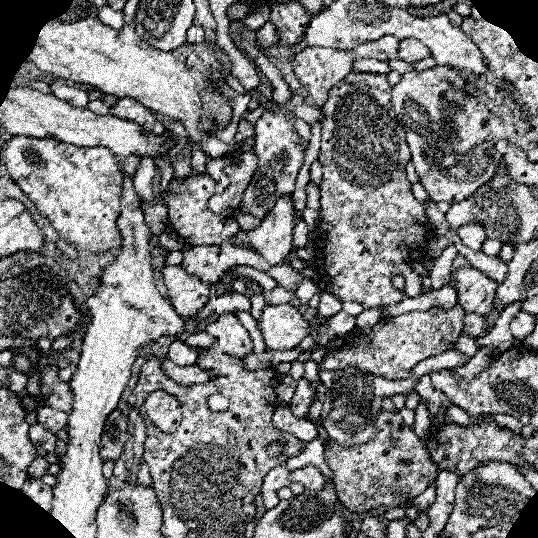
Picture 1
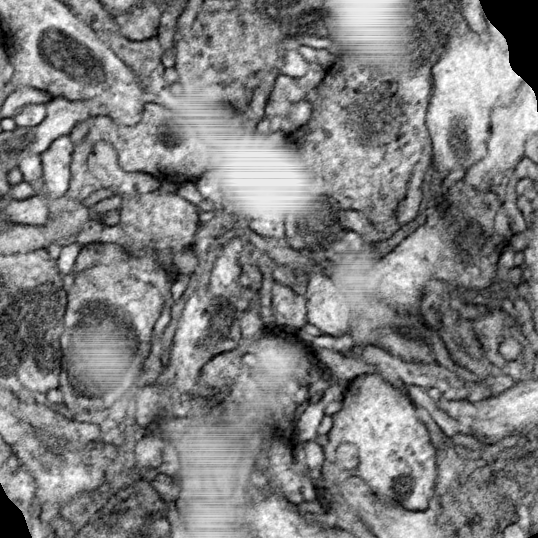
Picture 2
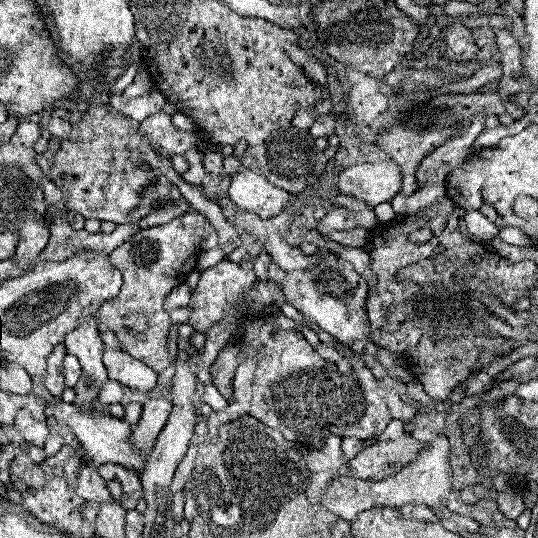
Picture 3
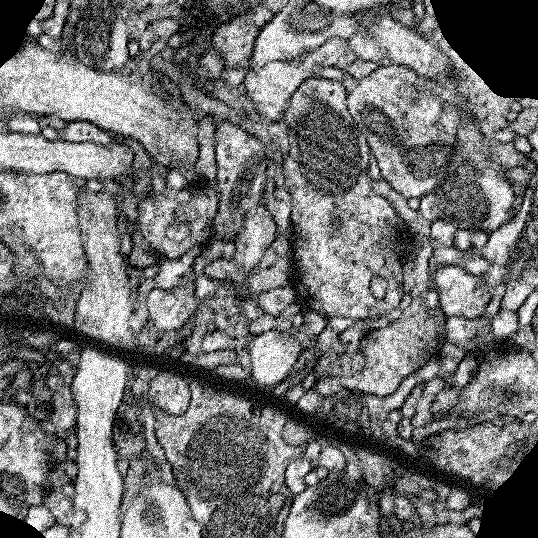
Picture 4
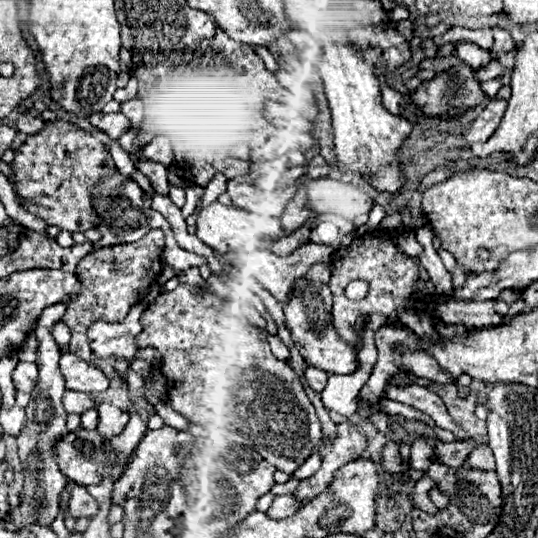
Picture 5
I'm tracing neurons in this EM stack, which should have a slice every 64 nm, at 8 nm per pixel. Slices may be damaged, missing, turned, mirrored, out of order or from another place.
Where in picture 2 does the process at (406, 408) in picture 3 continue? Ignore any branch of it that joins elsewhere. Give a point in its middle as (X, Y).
(115, 415)

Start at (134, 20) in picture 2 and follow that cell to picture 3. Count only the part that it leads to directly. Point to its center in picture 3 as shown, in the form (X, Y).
(35, 236)

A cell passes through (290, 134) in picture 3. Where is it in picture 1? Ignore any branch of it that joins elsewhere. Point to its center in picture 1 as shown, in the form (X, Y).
(227, 333)

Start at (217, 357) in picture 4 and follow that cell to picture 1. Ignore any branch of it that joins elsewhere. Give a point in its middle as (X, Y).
(201, 338)

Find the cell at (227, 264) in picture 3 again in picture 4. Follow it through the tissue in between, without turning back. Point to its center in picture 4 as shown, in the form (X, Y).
(342, 231)

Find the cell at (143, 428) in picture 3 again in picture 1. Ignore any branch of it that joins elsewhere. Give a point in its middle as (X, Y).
(473, 235)

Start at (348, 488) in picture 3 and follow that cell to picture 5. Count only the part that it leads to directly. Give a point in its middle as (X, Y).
(346, 507)

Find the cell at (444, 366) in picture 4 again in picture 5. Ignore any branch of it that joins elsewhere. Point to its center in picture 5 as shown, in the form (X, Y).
(60, 332)

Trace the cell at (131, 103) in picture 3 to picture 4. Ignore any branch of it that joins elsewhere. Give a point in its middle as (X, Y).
(330, 457)

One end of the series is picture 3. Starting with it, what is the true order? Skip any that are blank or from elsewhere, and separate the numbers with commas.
3, 2, 5, 1, 4

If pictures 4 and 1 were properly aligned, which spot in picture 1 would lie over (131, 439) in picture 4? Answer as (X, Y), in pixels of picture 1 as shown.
(118, 447)

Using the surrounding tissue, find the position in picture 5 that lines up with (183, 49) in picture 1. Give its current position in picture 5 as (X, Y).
(478, 394)

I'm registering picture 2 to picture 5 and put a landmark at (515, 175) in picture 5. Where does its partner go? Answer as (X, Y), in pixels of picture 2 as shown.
(431, 441)

